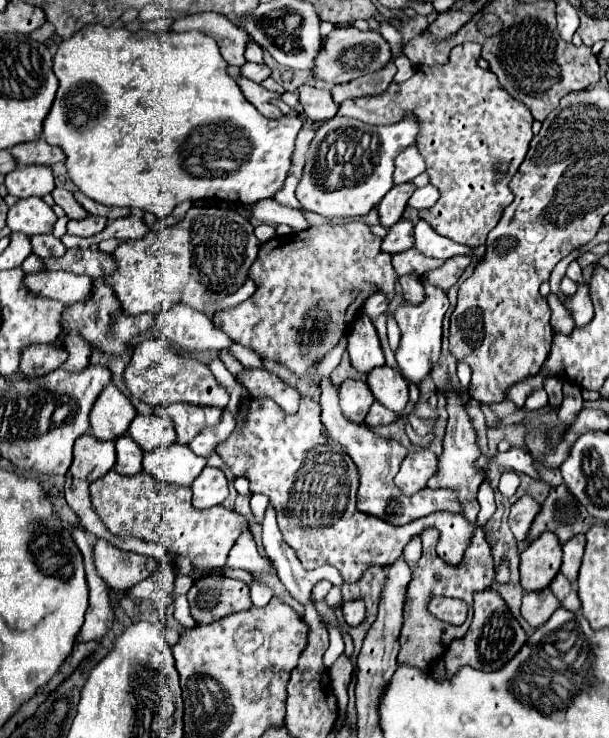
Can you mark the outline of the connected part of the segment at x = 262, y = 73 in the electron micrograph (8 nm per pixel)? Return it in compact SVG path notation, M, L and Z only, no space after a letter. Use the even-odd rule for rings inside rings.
M245 63L241 67L241 75L247 79L253 79L255 83L261 83L271 75L271 69L265 63Z

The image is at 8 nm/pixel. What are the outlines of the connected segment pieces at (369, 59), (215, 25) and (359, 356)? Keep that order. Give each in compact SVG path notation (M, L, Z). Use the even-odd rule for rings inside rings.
M345 25L345 27L335 27L327 37L323 37L321 53L317 55L311 75L329 85L339 85L363 77L367 73L379 71L389 61L391 61L389 43L377 31L359 31L353 25Z
M197 13L197 15L189 15L183 19L175 19L171 25L173 31L203 31L205 35L215 37L219 51L223 55L223 59L229 65L241 67L245 63L245 43L247 43L247 33L237 29L227 17L219 15L219 13Z
M359 313L355 317L355 321L349 327L347 339L349 339L347 351L351 355L351 365L357 371L369 373L375 367L385 365L385 357L379 345L377 331L365 313Z

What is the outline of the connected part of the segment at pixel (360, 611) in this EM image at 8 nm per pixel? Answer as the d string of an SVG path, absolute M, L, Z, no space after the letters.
M361 599L347 601L347 603L341 605L341 609L343 609L343 617L345 617L347 625L357 627L359 623L363 623L363 619L365 619L365 603Z

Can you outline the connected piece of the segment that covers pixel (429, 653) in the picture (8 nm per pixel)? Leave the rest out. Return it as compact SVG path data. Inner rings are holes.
M427 529L421 535L423 541L423 555L417 561L417 565L413 565L413 579L407 587L407 603L405 603L405 615L403 615L403 627L401 627L401 651L399 651L399 663L405 665L417 665L417 669L425 669L425 673L431 669L431 663L437 661L437 657L443 657L447 645L455 639L461 639L470 627L473 618L473 596L476 592L489 589L495 569L493 569L493 557L491 557L491 547L485 541L485 533L483 529L477 529L473 539L471 539L471 547L467 549L463 561L457 567L447 565L445 561L439 559L439 555L435 553L437 541L439 541L439 533L435 529ZM440 589L445 589L445 596L458 598L466 602L468 605L468 616L465 625L461 627L451 627L447 623L437 621L435 617L431 617L427 613L427 603L434 594L440 593Z

